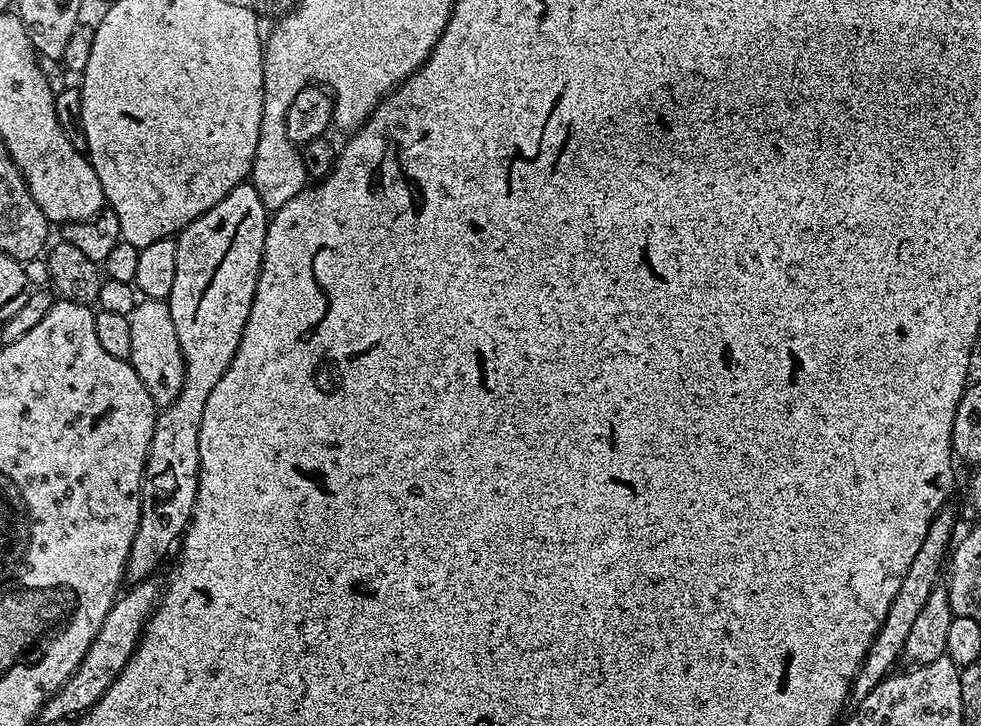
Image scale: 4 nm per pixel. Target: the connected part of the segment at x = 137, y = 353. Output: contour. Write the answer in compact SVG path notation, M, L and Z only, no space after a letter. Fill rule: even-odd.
M141 299L128 317L130 322L130 354L128 360L133 370L142 378L142 386L150 390L150 398L162 409L182 390L184 359L178 346L178 334L174 334L174 318L163 300Z

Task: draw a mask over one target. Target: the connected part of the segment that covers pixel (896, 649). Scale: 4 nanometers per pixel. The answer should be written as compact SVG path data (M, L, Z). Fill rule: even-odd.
M941 510L930 522L930 530L922 542L918 554L914 554L914 562L910 562L910 570L906 570L906 578L902 578L902 586L898 586L898 594L894 594L894 602L890 602L890 611L886 613L886 622L874 634L874 642L870 642L870 650L866 650L866 658L860 663L860 669L852 680L850 693L853 701L859 702L863 696L870 694L878 682L882 682L901 663L906 646L906 638L910 629L926 606L930 594L938 587L942 580L942 573L946 568L946 561L950 556L950 549L954 544L952 531L956 528L956 516L949 510Z

